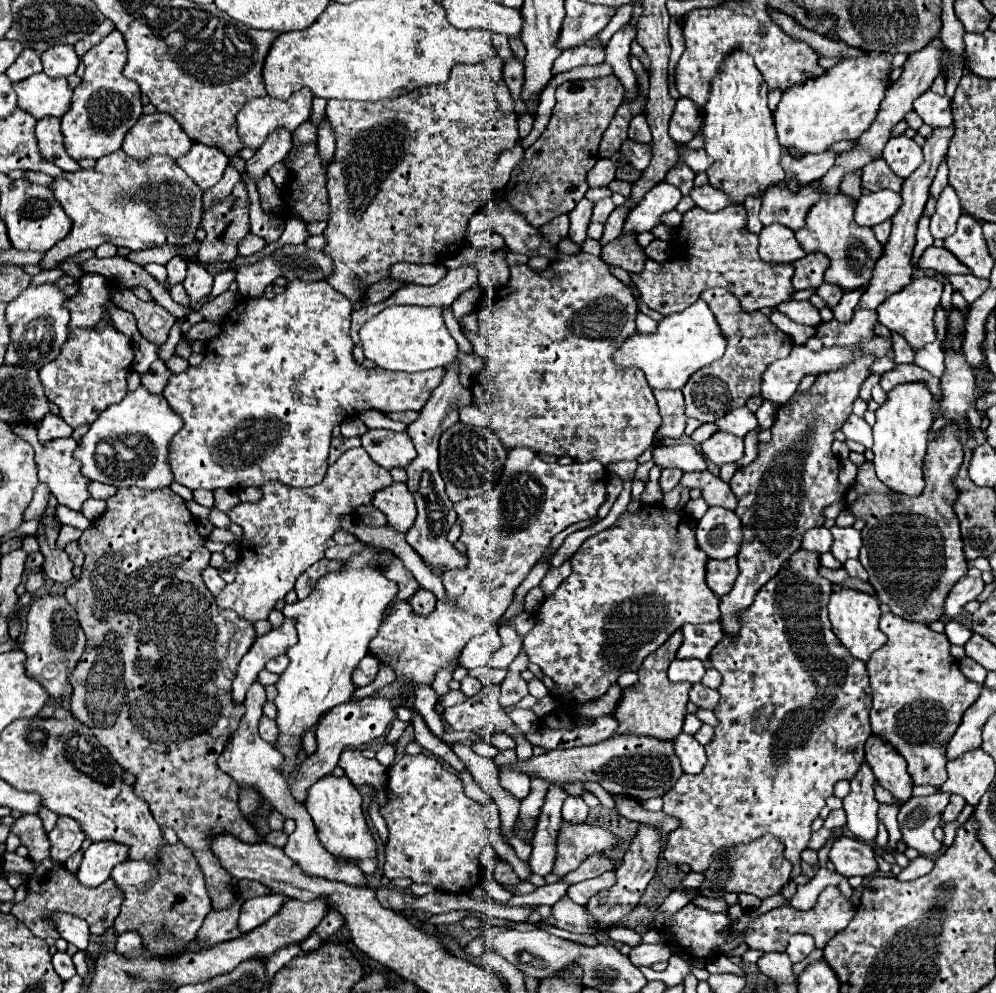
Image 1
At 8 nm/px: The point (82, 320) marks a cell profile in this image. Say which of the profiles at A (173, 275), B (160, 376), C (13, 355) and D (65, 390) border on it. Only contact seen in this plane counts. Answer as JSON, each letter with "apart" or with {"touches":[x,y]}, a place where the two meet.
{"A":"apart","B":"apart","C":{"touches":[69,313]},"D":{"touches":[90,328]}}

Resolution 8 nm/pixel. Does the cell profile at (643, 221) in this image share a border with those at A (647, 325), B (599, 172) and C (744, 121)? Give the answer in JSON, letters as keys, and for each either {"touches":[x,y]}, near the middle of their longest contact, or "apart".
{"A":"apart","B":"apart","C":"apart"}

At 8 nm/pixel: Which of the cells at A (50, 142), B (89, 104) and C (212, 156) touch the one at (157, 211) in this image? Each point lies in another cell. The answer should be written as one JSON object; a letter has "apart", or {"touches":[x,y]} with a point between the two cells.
{"A":{"touches":[72,170]},"B":{"touches":[108,154]},"C":{"touches":[189,176]}}

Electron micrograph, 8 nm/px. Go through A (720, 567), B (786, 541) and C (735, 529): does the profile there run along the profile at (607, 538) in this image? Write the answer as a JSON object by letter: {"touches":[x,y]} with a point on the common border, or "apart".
{"A":{"touches":[707,583]},"B":{"touches":[719,609]},"C":{"touches":[698,542]}}

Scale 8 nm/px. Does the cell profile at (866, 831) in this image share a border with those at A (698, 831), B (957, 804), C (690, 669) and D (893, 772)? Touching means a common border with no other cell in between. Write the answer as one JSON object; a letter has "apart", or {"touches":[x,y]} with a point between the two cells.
{"A":{"touches":[857,769]},"B":"apart","C":"apart","D":{"touches":[872,769]}}

